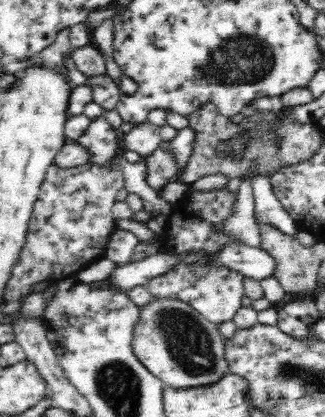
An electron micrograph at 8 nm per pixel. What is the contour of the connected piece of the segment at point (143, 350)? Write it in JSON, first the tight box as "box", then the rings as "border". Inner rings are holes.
{"box":[132,299,229,387],"border":[[[152,299],[140,309],[132,342],[133,352],[166,387],[208,387],[229,373],[226,338],[221,335],[217,325],[200,312],[175,299]]]}

